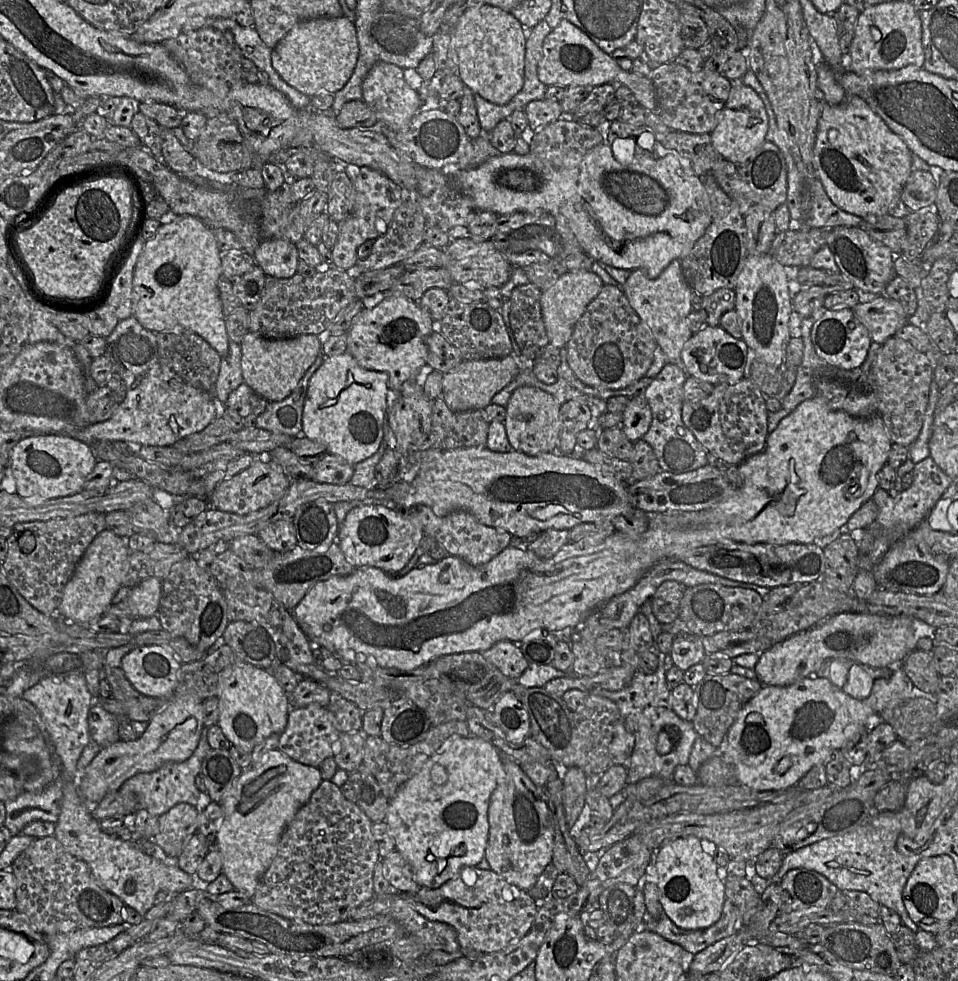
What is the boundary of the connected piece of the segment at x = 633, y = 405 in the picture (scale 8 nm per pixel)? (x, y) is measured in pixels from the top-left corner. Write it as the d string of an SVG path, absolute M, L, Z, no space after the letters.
M644 394L628 398L630 402L622 412L620 429L630 441L636 442L648 432L652 422L652 411Z

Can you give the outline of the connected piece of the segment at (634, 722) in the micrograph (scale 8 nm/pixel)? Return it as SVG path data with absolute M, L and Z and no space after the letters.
M651 599L641 607L640 612L648 619L653 637L653 650L658 657L658 668L653 674L643 674L636 671L629 685L618 691L608 691L601 688L587 688L575 677L560 677L547 682L543 687L551 694L562 697L568 690L580 690L586 694L599 695L613 701L622 716L626 729L633 733L635 745L631 757L626 765L628 770L627 783L633 784L644 778L656 776L666 783L672 782L673 774L679 765L688 765L694 742L698 738L692 723L678 717L671 706L671 690L666 683L665 655L657 648L657 639L662 632L661 623L652 612Z

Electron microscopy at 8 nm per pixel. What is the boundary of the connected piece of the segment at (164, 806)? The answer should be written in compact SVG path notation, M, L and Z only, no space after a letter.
M203 727L194 753L183 762L167 762L153 772L138 773L127 779L118 790L124 800L136 800L137 809L146 809L152 815L159 817L179 803L195 806L201 792L195 786L195 778L201 772L202 762L211 750L208 738L208 728Z

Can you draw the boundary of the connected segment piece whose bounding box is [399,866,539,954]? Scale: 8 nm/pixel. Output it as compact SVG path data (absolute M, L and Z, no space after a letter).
M463 868L455 879L438 888L421 887L413 894L399 894L419 914L452 927L462 948L493 953L520 940L535 920L538 904L528 891L510 884L492 870Z

